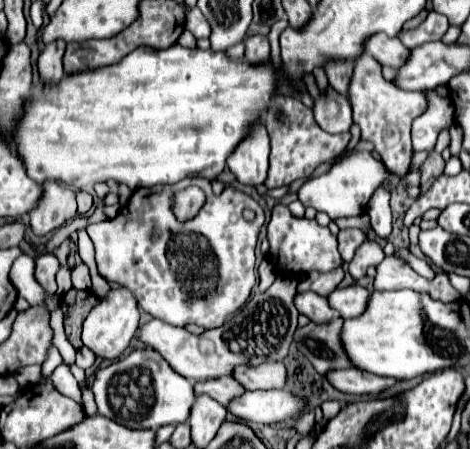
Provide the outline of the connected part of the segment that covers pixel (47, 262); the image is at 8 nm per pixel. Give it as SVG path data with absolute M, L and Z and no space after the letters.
M46 255L46 257L38 257L36 259L36 271L34 271L34 277L36 281L44 287L44 291L48 295L54 295L56 293L56 281L54 281L54 275L58 271L60 263L54 255Z

